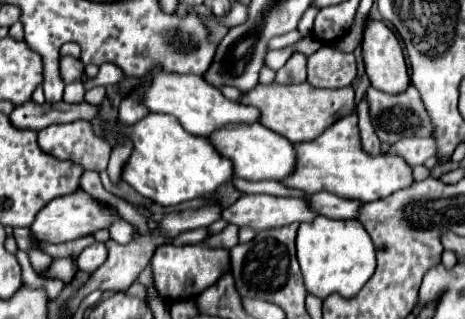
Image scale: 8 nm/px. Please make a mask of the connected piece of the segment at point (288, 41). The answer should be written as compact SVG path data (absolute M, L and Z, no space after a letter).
M294 29L292 33L286 33L286 35L280 35L280 37L276 37L270 45L270 49L284 49L284 47L290 47L290 45L296 45L296 43L300 43L304 37L302 37L302 33L298 31L298 29Z

